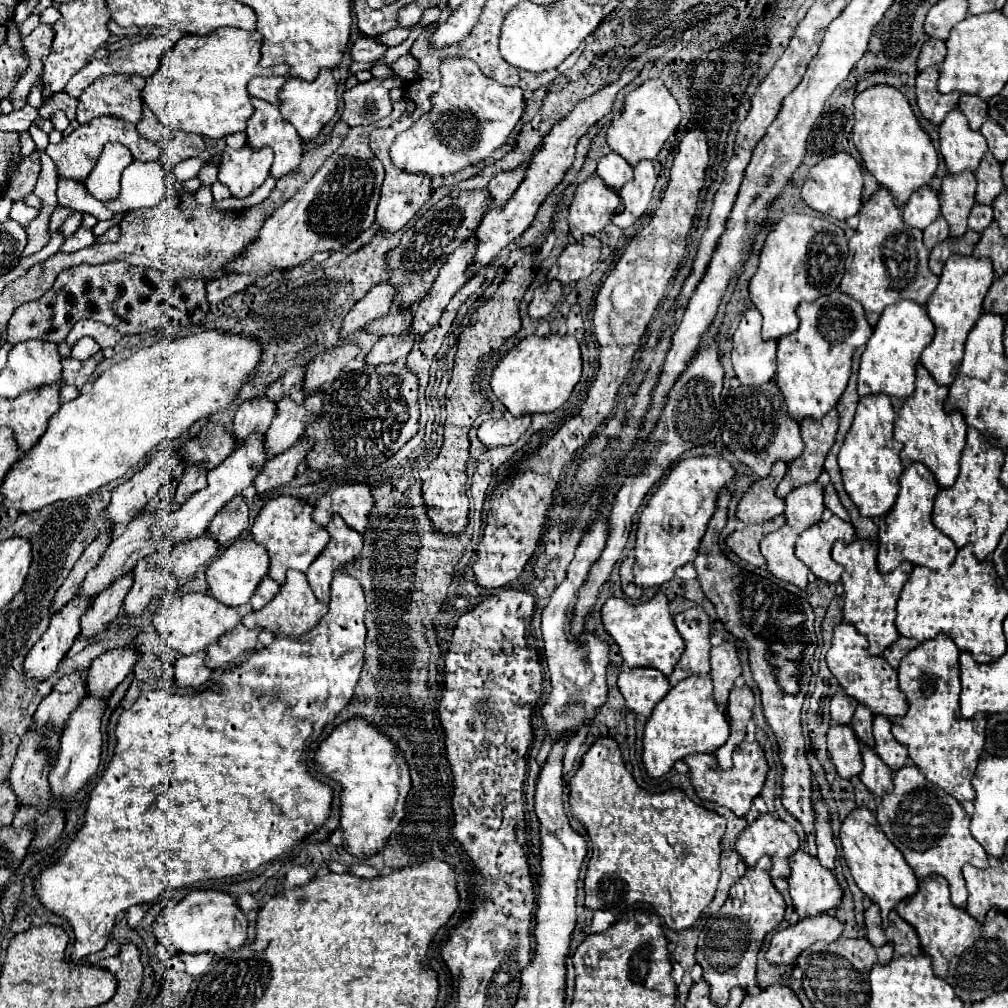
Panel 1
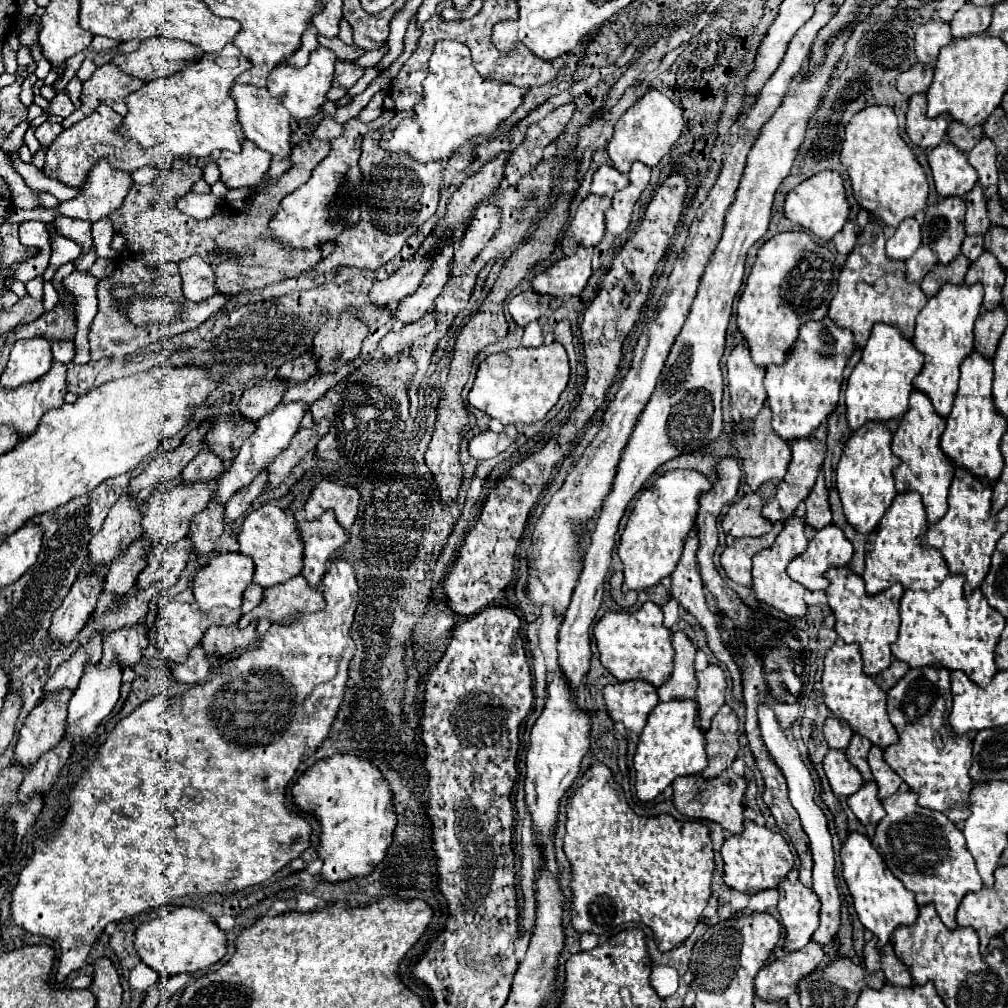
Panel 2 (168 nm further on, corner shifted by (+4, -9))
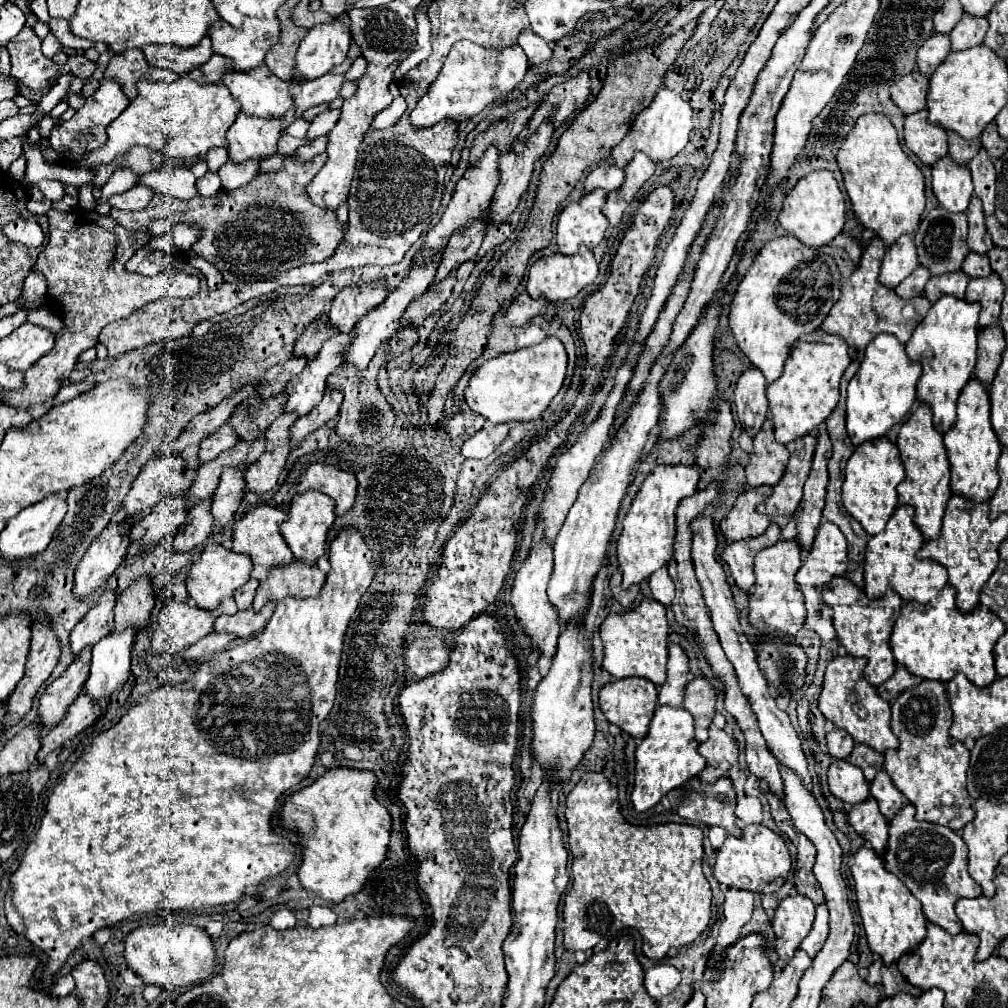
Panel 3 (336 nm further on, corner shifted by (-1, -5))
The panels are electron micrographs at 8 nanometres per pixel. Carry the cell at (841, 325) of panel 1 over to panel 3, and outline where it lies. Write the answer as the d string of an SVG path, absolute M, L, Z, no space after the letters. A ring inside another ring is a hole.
M819 328L797 340L789 354L789 360L785 362L781 378L767 386L771 420L775 424L775 438L781 444L789 444L813 432L821 422L825 422L825 418L839 402L839 382L849 362L851 358L847 342L837 334L829 334Z

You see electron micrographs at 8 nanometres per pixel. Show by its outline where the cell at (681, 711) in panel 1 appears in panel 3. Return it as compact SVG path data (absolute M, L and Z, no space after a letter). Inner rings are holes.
M657 706L649 724L649 732L635 750L635 788L631 792L631 802L637 812L653 808L669 790L679 788L705 768L707 762L697 748L699 742L693 734L693 716L685 712L685 708Z

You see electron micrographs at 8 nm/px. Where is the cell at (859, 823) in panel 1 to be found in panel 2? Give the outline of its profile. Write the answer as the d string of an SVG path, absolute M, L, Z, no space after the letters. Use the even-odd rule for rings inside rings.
M858 832L850 834L846 844L842 846L840 858L842 858L842 874L852 894L858 920L868 932L872 932L872 936L878 940L880 946L888 944L892 938L892 932L898 926L910 926L918 918L918 906L912 892L908 892L904 884L892 876L882 856L876 852L872 842L864 834L858 834Z

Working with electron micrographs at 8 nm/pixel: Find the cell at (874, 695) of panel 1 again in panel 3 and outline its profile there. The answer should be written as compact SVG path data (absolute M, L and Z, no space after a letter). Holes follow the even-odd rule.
M851 654L835 656L825 670L823 692L819 696L819 710L837 728L847 730L855 742L867 744L877 752L885 752L887 748L897 748L899 740L889 726L891 722L889 704L877 694L875 686L865 680L863 670L865 670L865 660Z

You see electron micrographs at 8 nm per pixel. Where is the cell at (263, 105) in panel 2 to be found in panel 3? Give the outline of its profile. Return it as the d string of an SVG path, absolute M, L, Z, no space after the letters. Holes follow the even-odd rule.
M267 66L249 72L231 72L225 76L225 84L247 116L285 118L293 110L289 82L273 76Z

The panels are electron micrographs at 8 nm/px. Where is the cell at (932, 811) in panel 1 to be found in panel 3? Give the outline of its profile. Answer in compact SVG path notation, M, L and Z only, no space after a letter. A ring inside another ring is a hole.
M905 804L889 822L889 842L883 852L883 862L885 868L893 872L923 904L923 912L929 922L945 928L953 936L963 930L955 914L955 902L963 896L981 896L981 886L967 872L967 844L955 830L941 824L919 822L915 818L913 804Z

